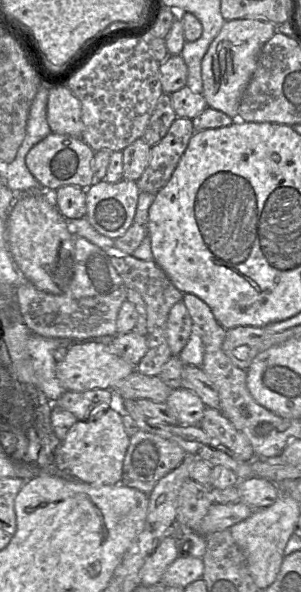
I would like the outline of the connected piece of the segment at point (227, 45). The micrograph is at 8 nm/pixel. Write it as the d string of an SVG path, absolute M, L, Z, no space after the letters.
M244 18L224 22L202 60L202 95L208 107L238 120L240 102L255 72L260 51L276 32L277 25L268 20Z

